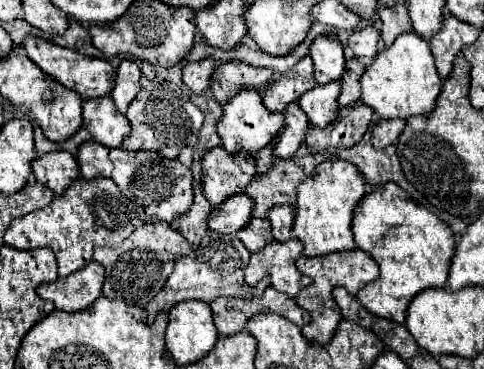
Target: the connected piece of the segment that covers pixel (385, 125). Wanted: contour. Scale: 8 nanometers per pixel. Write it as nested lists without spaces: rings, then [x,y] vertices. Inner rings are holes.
[[[378,120],[372,128],[372,144],[374,148],[386,148],[390,144],[394,144],[398,140],[398,136],[402,134],[404,128],[404,120]]]

